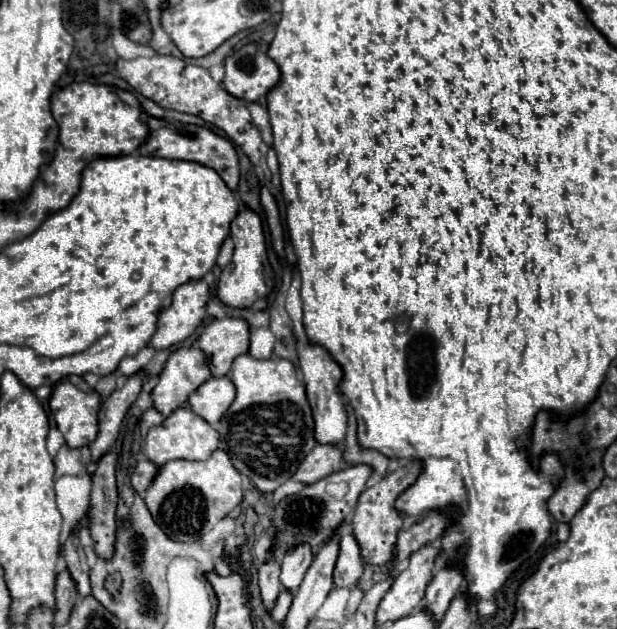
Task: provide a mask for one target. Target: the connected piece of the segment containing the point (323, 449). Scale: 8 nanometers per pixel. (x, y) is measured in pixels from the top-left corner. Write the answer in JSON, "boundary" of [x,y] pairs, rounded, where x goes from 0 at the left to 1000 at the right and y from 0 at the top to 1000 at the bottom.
{"boundary":[[[511,709],[498,728],[488,734],[475,763],[507,769],[536,750],[549,747],[556,738],[556,715],[549,709]]]}

